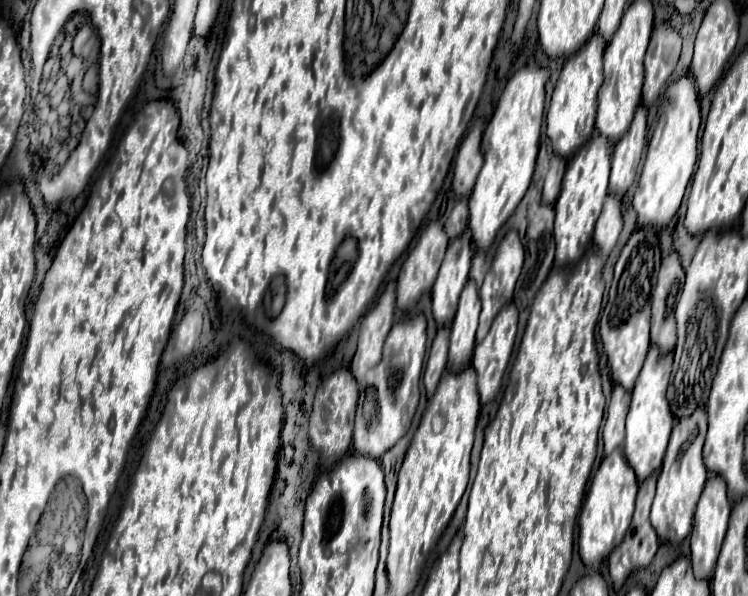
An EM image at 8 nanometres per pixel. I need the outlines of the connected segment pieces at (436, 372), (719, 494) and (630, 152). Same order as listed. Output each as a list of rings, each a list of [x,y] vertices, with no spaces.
[[[442,325],[436,331],[436,337],[432,341],[430,355],[428,355],[428,363],[426,363],[426,371],[424,371],[424,389],[426,389],[428,397],[436,389],[436,383],[438,383],[438,379],[444,373],[444,367],[446,367],[448,337],[450,337],[450,329],[448,329],[448,325]]]
[[[710,473],[708,481],[704,485],[704,491],[700,495],[700,501],[694,511],[694,523],[692,523],[692,533],[690,533],[690,559],[692,559],[692,569],[696,579],[710,579],[714,565],[716,565],[716,555],[720,553],[720,543],[724,539],[724,531],[728,527],[728,517],[730,517],[732,503],[728,499],[728,489],[726,483],[720,475]]]
[[[640,103],[630,123],[630,129],[612,147],[610,191],[616,193],[618,197],[622,197],[628,191],[628,187],[634,183],[644,141],[646,141],[646,107],[644,103]]]

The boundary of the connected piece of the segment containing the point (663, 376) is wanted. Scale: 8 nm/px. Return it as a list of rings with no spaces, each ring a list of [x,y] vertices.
[[[650,345],[642,371],[636,379],[632,389],[632,405],[626,419],[626,441],[624,441],[624,455],[634,469],[638,481],[644,481],[654,469],[662,465],[664,451],[668,445],[668,437],[674,425],[674,417],[666,399],[666,387],[670,379],[672,367],[672,353],[662,353],[656,345]]]

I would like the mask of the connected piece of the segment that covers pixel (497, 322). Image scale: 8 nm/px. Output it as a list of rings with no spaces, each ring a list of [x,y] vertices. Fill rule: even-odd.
[[[510,301],[502,307],[500,315],[496,315],[484,341],[478,343],[474,349],[472,367],[478,377],[478,393],[482,403],[494,399],[496,393],[500,391],[504,371],[512,357],[516,327],[518,327],[518,311],[514,301]]]

